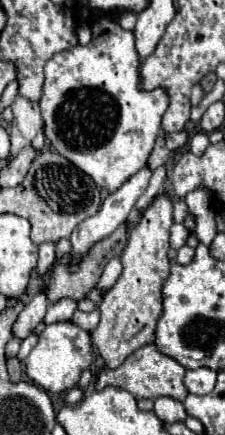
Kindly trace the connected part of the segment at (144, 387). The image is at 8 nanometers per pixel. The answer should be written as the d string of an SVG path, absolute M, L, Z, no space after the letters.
M154 343L140 347L138 351L134 351L118 369L104 369L96 381L96 389L104 389L108 385L112 387L120 387L130 391L136 399L156 399L156 397L172 397L178 401L184 401L186 397L186 387L184 387L184 373L186 369L174 361L172 357L162 355Z

